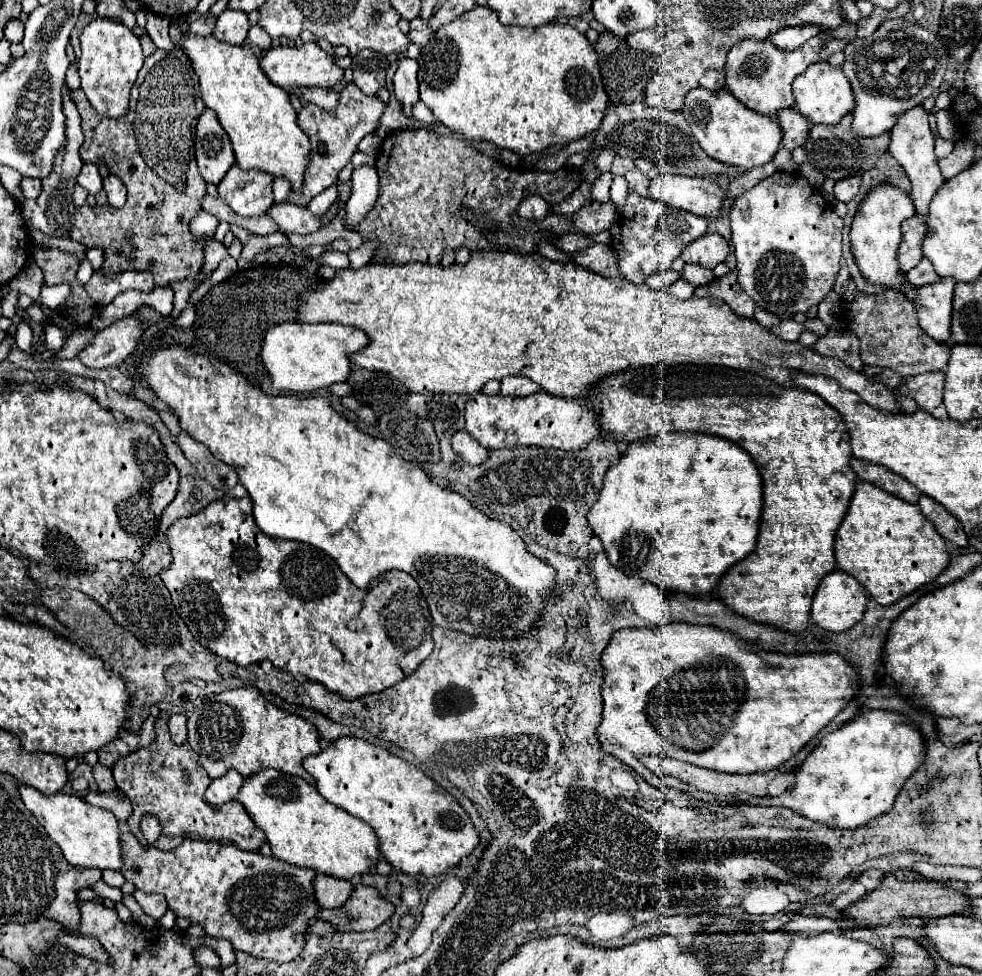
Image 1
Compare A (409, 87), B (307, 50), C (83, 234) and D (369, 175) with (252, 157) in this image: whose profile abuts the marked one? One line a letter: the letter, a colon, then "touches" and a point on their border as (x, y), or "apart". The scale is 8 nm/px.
A: apart
B: touches (269, 78)
C: touches (195, 75)
D: apart

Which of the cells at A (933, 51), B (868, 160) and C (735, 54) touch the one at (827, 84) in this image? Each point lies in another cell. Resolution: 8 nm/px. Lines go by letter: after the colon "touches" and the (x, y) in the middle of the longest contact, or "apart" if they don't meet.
A: touches (850, 88)
B: touches (832, 124)
C: touches (796, 77)

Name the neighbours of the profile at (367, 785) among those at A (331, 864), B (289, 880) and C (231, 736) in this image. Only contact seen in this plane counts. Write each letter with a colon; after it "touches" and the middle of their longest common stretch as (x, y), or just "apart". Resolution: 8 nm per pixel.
A: touches (350, 814)
B: apart
C: touches (304, 767)

